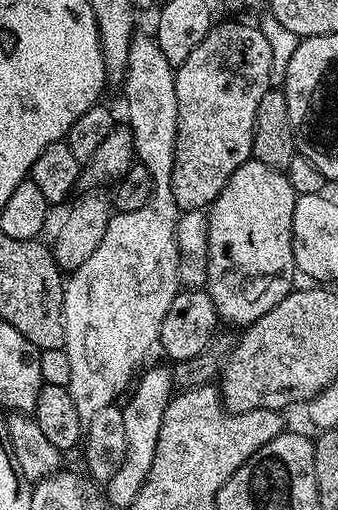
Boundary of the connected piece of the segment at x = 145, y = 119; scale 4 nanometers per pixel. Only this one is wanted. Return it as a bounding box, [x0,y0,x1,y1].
[63,32,181,423]

